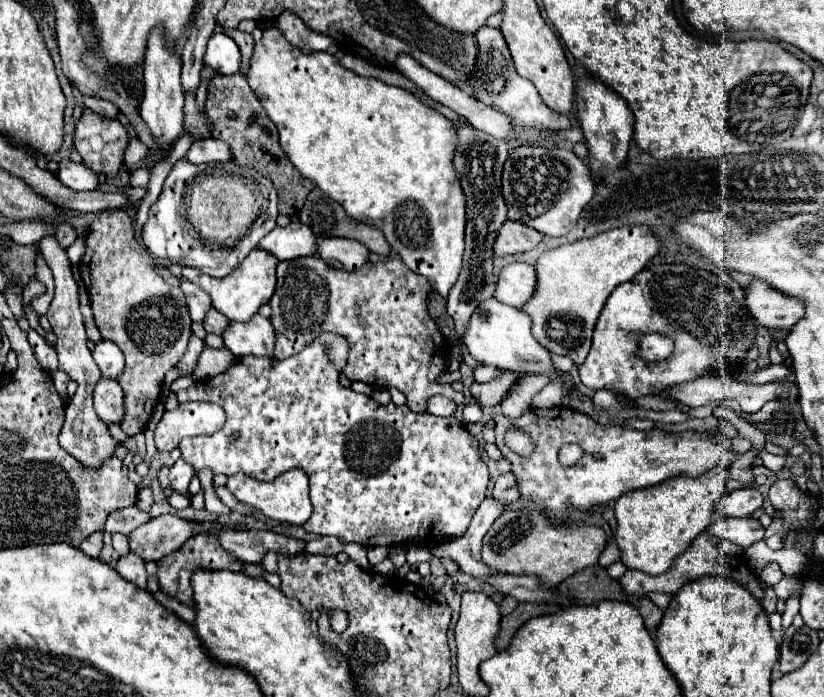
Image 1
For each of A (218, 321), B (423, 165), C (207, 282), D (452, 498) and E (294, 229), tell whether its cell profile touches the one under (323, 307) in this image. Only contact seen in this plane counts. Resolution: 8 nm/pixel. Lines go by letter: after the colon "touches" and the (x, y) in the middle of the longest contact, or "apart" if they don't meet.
A: apart
B: touches (414, 272)
C: touches (276, 282)
D: touches (316, 339)
E: touches (297, 258)

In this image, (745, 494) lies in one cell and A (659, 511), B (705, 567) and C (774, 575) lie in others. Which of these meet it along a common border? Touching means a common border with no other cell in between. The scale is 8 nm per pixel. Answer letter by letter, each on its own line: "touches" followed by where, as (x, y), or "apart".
A: touches (721, 501)
B: apart
C: apart

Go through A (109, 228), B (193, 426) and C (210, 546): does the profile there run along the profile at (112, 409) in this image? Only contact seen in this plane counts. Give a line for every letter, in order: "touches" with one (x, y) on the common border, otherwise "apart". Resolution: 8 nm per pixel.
A: touches (123, 401)
B: apart
C: apart

